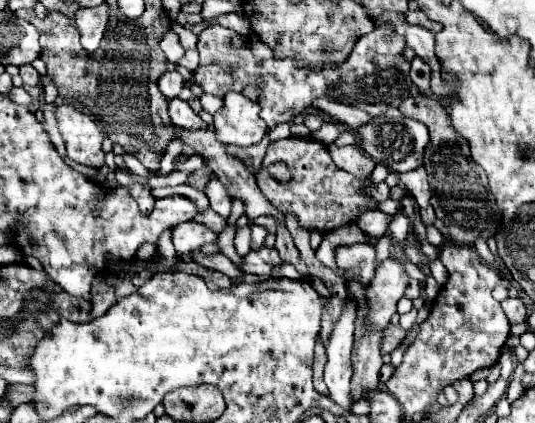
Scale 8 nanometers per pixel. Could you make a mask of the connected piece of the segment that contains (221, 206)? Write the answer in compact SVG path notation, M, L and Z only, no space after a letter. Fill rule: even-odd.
M210 180L208 186L206 186L206 196L210 200L210 208L214 212L218 212L222 218L226 218L230 214L230 206L232 206L232 200L230 200L230 194L226 190L226 186L220 182L220 180Z

